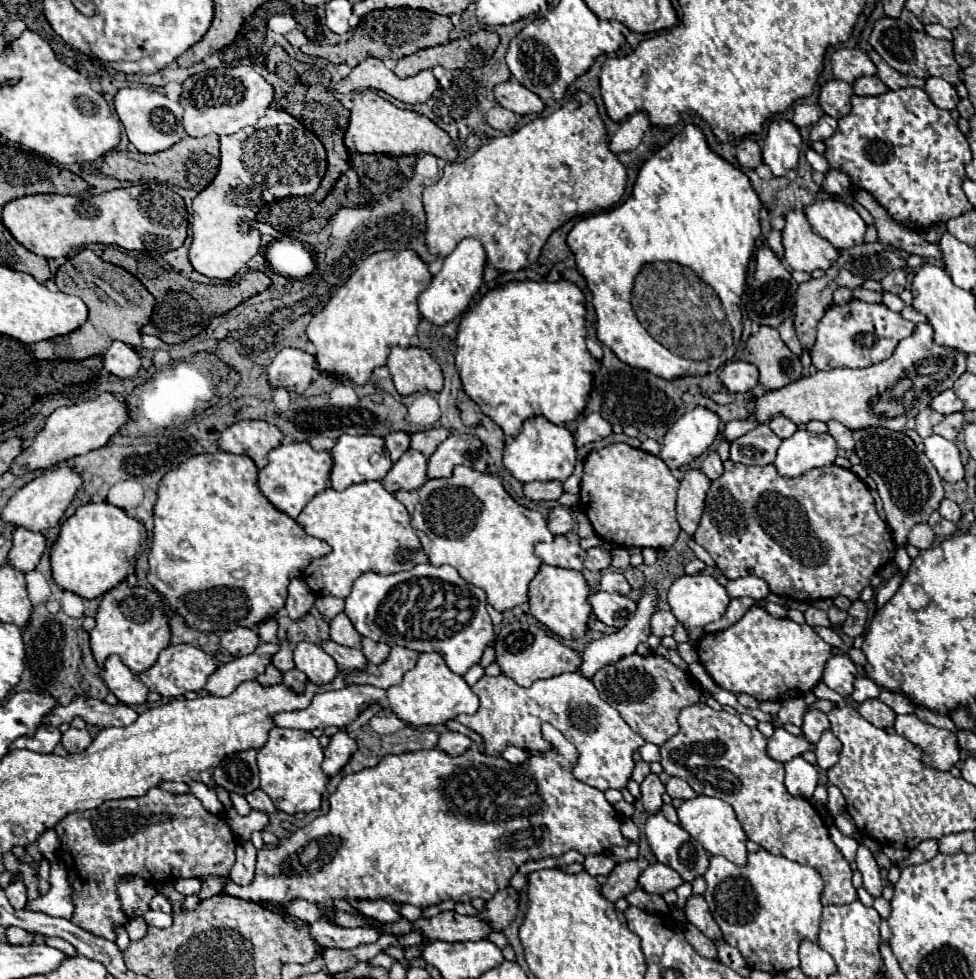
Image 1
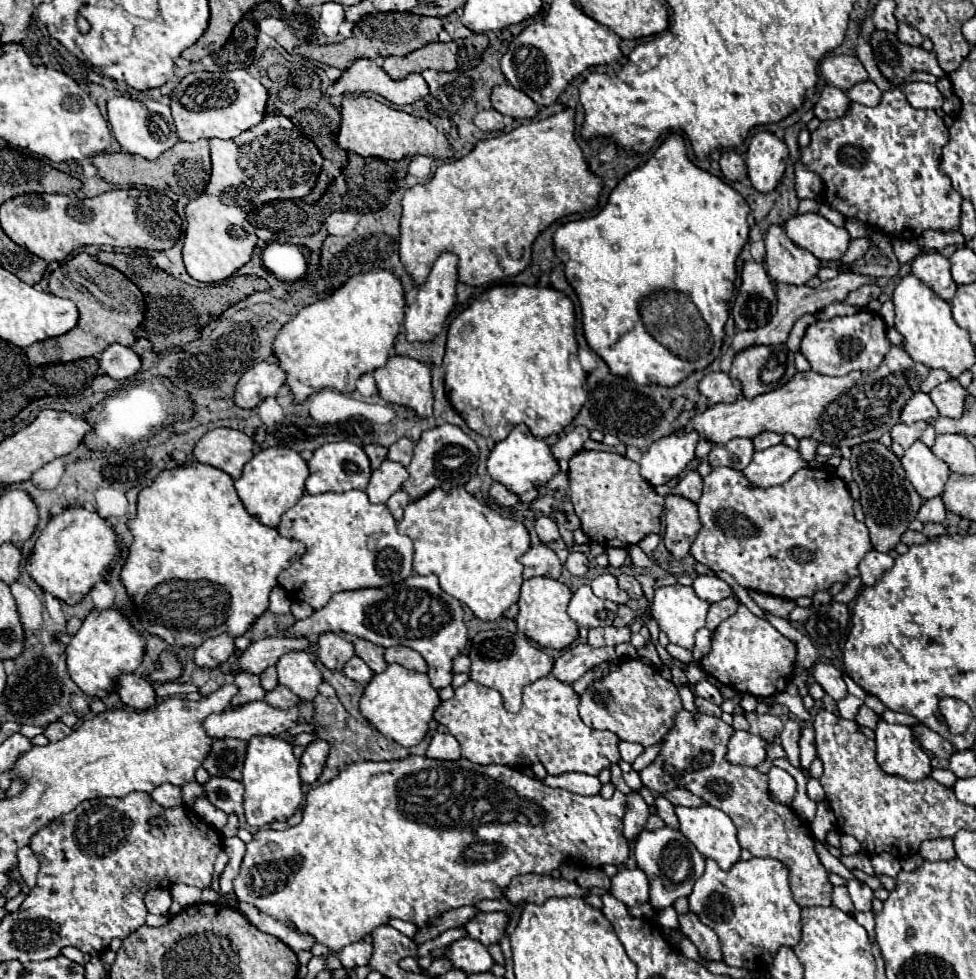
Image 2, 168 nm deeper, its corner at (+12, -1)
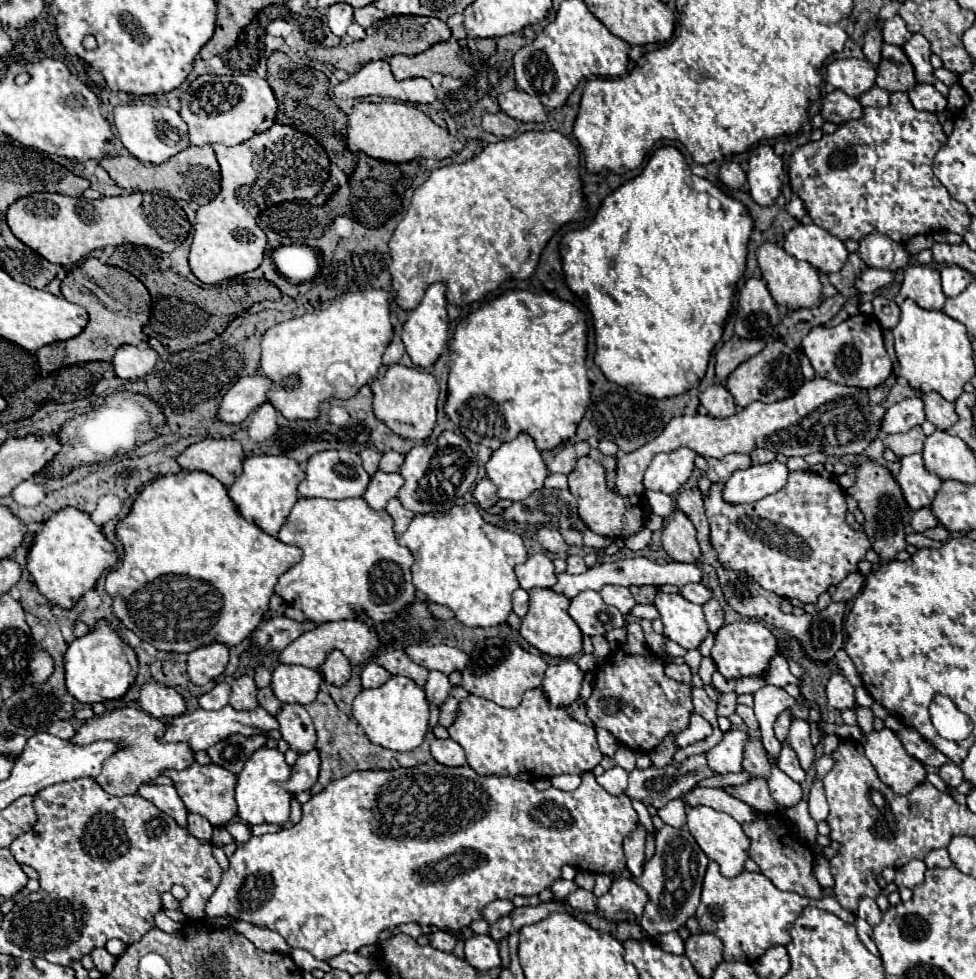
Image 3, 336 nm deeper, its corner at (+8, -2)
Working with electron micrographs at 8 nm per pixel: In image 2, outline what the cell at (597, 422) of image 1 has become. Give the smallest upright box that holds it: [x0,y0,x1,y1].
[551,426,589,460]

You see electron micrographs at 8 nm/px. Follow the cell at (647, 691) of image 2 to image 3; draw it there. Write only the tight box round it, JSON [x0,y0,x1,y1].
[585,621,693,753]

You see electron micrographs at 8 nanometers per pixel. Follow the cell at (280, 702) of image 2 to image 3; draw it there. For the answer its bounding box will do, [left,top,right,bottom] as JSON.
[277,703,317,755]

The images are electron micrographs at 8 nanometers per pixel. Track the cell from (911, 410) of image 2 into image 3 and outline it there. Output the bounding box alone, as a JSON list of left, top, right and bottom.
[883,397,925,433]

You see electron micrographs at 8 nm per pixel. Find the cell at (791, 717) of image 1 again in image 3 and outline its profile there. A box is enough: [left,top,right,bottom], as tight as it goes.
[743,739,769,777]

